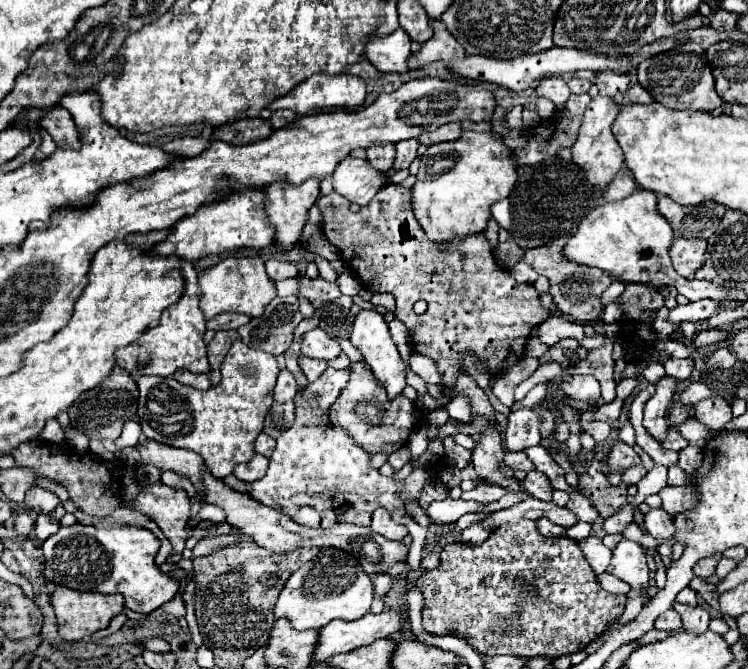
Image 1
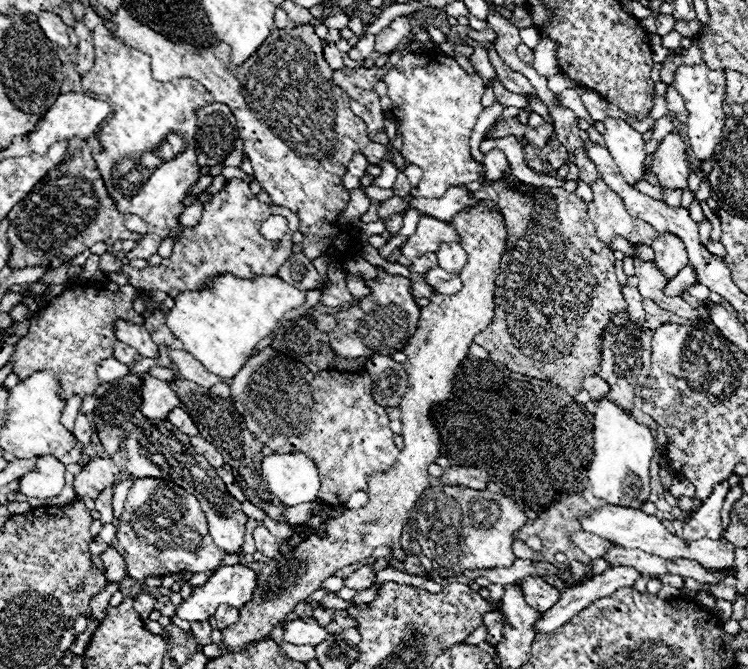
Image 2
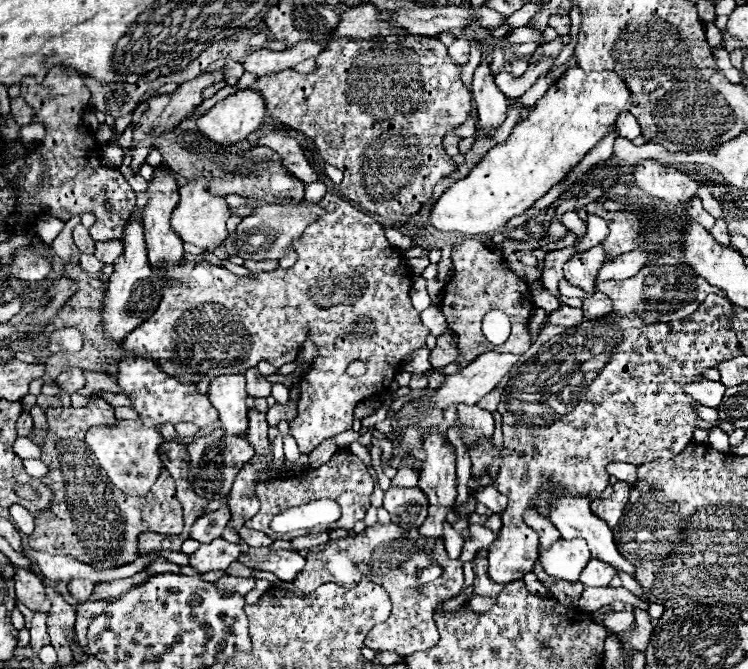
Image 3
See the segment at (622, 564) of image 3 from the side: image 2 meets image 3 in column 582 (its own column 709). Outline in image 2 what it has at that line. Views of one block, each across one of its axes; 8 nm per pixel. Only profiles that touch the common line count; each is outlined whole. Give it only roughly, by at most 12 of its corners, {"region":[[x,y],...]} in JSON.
{"region":[[724,480],[684,522],[682,538],[720,540],[720,510],[730,484]]}

